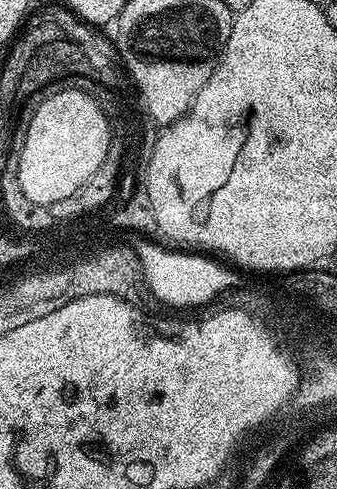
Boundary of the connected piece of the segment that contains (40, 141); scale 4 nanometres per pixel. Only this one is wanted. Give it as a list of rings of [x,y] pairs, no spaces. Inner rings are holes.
[[[63,88],[60,94],[46,96],[30,115],[29,129],[24,132],[25,146],[22,147],[21,161],[18,162],[17,182],[22,194],[31,202],[50,206],[54,202],[62,202],[62,198],[74,194],[102,166],[106,158],[108,131],[106,118],[98,106],[95,96],[89,96],[78,90]]]

